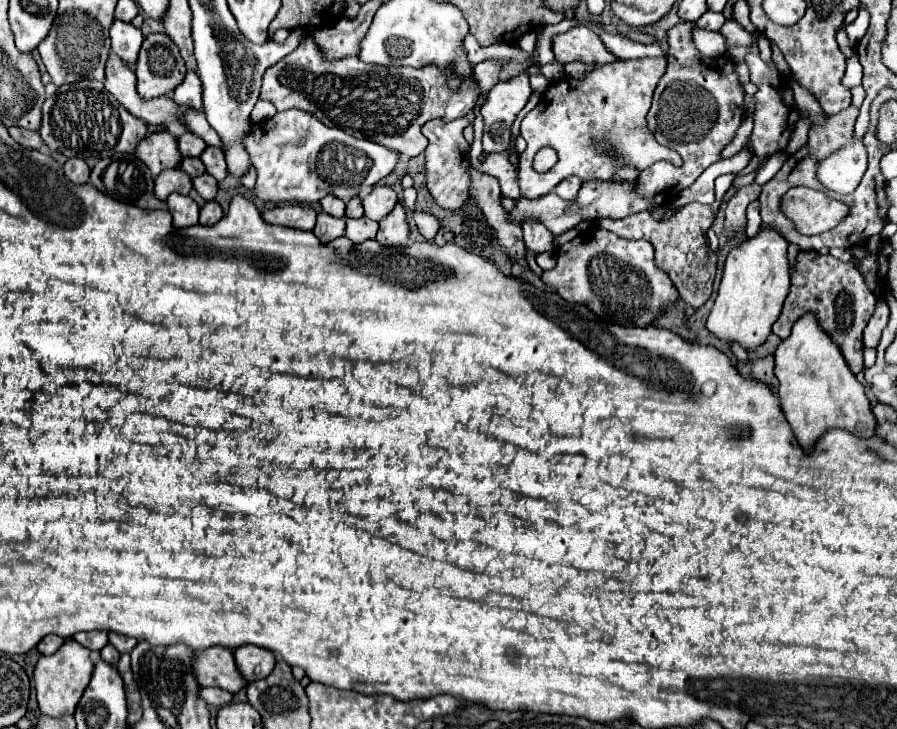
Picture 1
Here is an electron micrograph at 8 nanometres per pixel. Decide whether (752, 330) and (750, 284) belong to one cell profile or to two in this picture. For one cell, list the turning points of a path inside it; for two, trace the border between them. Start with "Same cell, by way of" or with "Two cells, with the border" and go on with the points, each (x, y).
Same cell, by way of (754, 307)

